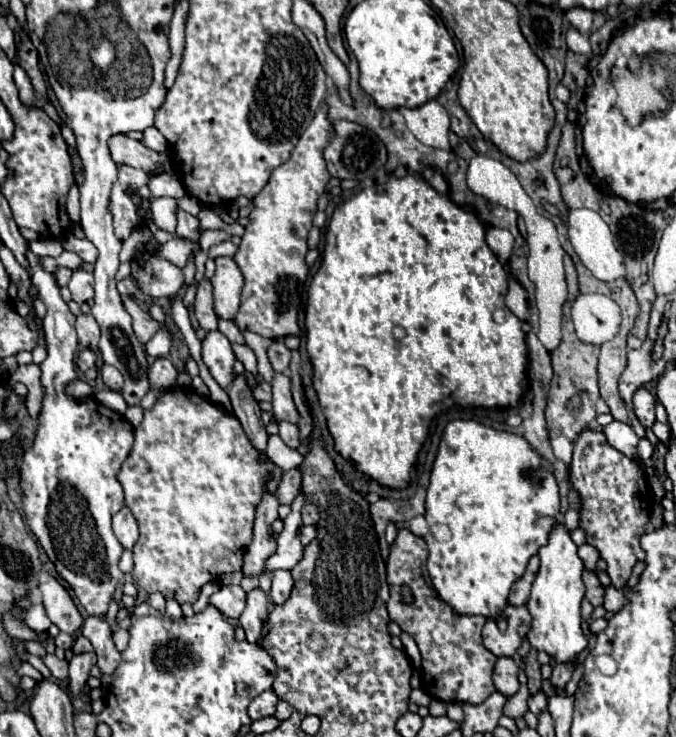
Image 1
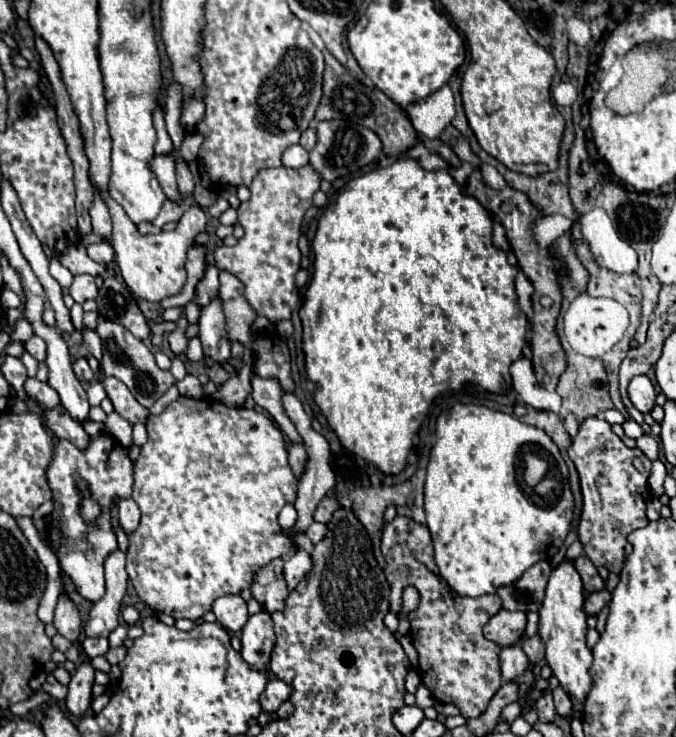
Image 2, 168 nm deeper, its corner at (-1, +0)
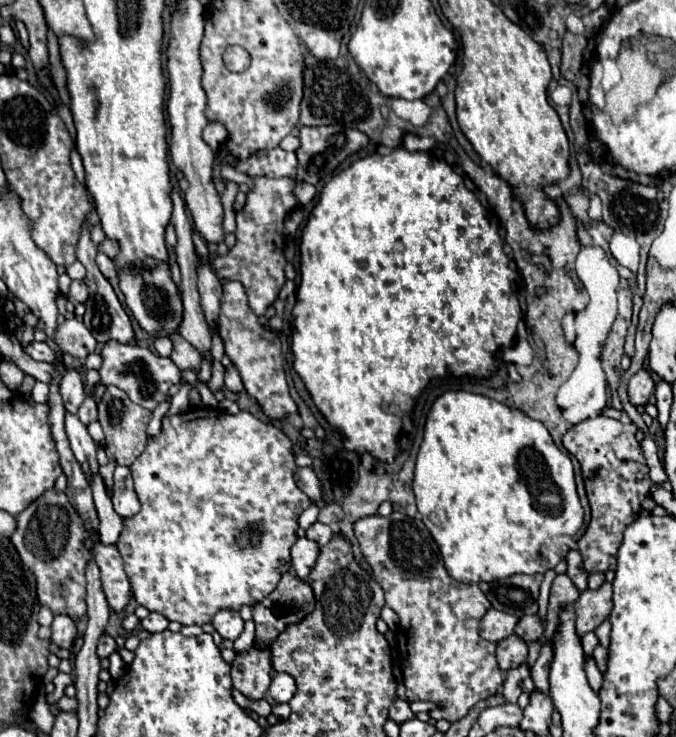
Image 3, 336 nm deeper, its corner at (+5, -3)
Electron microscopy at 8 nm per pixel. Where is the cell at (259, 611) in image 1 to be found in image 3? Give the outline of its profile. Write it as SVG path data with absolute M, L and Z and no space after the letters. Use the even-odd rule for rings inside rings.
M256 645L244 653L238 655L232 663L232 681L234 687L248 699L262 699L268 691L270 677L272 675L272 663L270 663L270 651L268 649L256 649Z

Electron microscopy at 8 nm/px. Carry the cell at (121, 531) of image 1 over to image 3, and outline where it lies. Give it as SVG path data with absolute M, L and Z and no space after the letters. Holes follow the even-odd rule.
M116 467L114 471L114 497L112 497L112 503L114 503L114 511L126 519L126 517L132 517L140 511L140 501L138 501L138 495L132 487L132 475L130 475L130 469L128 467Z

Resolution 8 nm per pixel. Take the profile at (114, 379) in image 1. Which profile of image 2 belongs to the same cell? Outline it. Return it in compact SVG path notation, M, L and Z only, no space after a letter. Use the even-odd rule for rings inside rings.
M106 376L106 378L102 378L102 384L104 384L104 390L106 390L108 398L112 400L116 412L120 412L126 420L130 420L130 424L146 422L148 410L136 402L136 398L130 394L130 390L126 388L124 382L120 382L114 376Z

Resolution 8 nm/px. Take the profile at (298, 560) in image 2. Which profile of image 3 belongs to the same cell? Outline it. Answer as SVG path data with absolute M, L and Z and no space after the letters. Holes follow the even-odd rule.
M300 537L292 545L292 569L300 579L306 579L316 565L320 553L320 545L308 537Z

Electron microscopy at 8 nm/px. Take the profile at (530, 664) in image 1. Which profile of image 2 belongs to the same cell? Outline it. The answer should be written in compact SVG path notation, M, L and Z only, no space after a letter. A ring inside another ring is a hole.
M534 636L534 638L522 638L520 648L530 658L532 664L542 662L542 658L544 658L544 646L542 646L542 640L538 636Z

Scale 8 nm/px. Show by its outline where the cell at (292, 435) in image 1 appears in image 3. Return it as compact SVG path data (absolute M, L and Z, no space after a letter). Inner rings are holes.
M298 469L296 471L296 483L300 485L300 489L310 497L312 503L318 503L322 499L322 489L320 489L320 481L316 477L316 473L312 469Z

